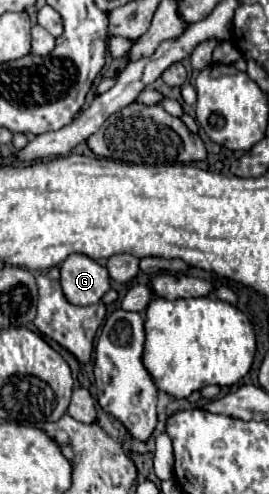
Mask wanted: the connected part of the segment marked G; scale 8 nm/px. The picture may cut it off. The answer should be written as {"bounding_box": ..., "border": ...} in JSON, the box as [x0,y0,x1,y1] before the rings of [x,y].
{"bounding_box":[61,253,111,305],"border":[[[73,253],[61,265],[61,287],[73,305],[93,305],[111,289],[109,273],[87,255]]]}

